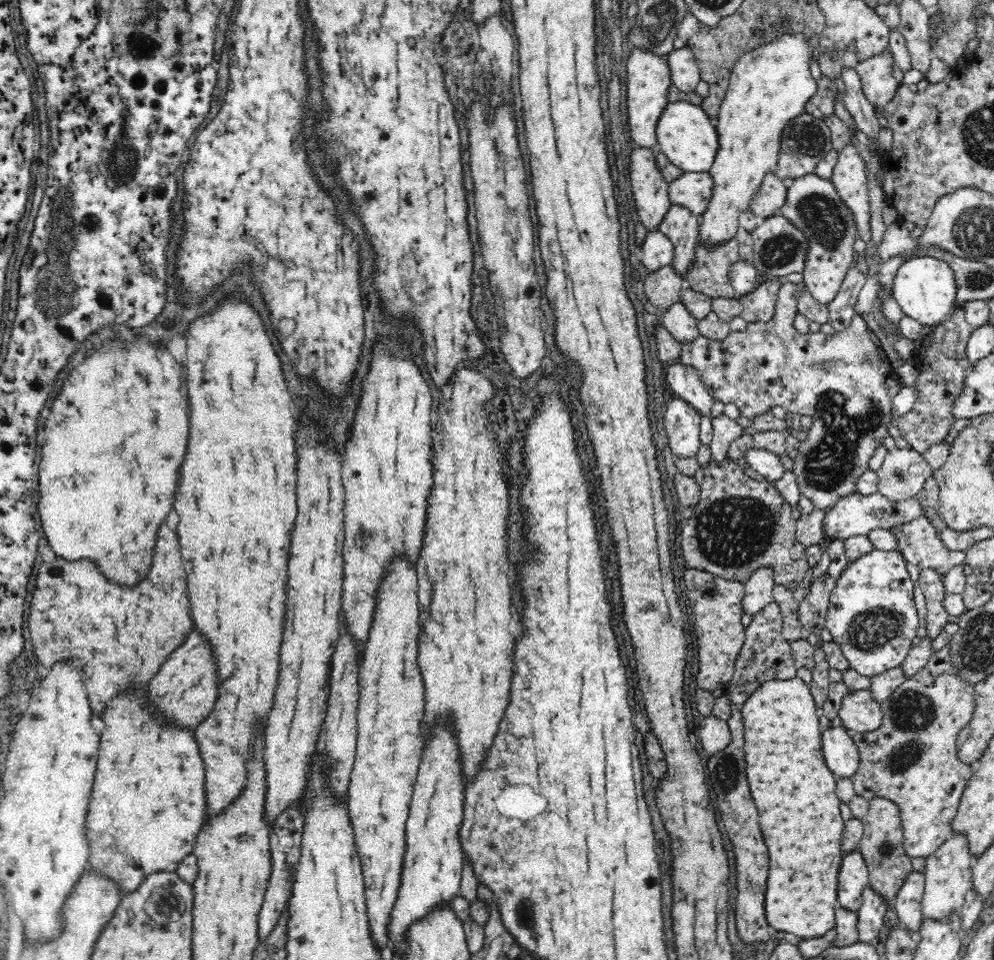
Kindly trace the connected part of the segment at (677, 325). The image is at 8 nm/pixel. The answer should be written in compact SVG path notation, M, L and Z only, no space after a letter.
M681 301L672 304L665 311L660 312L660 315L660 326L664 326L681 345L699 338L698 320L689 313Z

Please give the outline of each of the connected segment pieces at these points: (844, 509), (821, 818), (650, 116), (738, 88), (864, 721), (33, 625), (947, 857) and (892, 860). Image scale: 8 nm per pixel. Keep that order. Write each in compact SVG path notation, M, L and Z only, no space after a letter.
M855 491L843 496L831 508L825 510L823 529L827 540L846 540L850 536L864 536L874 528L890 530L902 524L912 522L915 518L923 516L923 508L916 497L900 501L888 500L878 491L872 494L860 494Z
M799 677L790 680L770 680L763 683L755 692L749 696L744 702L741 715L744 720L744 752L746 752L746 776L748 776L748 784L750 784L750 792L752 792L752 800L758 808L760 814L760 828L762 828L762 836L764 842L768 846L768 854L770 854L770 874L768 874L768 888L766 888L766 920L768 924L776 931L785 932L790 938L811 939L822 936L826 932L831 931L836 924L835 910L838 904L836 900L836 892L838 892L838 868L842 862L842 832L844 832L844 820L840 816L840 800L836 796L836 775L832 774L826 764L824 764L824 756L822 756L822 732L819 729L819 715L814 696L810 691L810 686L804 683Z
M629 47L626 63L626 106L628 110L628 126L630 138L635 148L652 148L658 150L659 144L655 135L656 125L662 111L669 103L667 94L673 85L667 55L658 56L655 52L648 52L646 48Z
M800 32L777 34L775 40L762 44L734 64L729 85L721 102L718 120L715 127L718 135L718 150L710 167L709 175L712 177L714 192L712 200L706 211L699 216L697 241L705 244L706 248L714 244L724 244L736 237L739 228L738 217L742 212L750 209L752 197L759 192L760 185L768 173L777 169L778 155L781 145L781 134L789 120L800 116L810 110L817 93L817 81L810 73L808 61L810 59L809 37Z
M870 690L854 691L846 696L842 700L840 708L840 718L842 719L843 727L846 728L849 732L872 732L876 730L882 724L882 707L880 703L872 699L872 693Z
M166 524L160 526L153 556L148 574L144 576L144 580L136 584L134 590L120 588L116 586L116 582L107 580L93 560L70 562L55 556L50 562L38 561L39 570L28 618L34 654L47 669L70 658L72 661L74 658L79 660L84 673L88 701L94 715L100 716L104 713L109 701L123 691L140 691L149 687L164 660L186 640L188 632L192 631L190 601L187 597L187 574L182 560L179 536Z
M962 834L948 837L930 856L925 858L925 885L921 900L923 918L948 920L952 910L960 910L972 886L971 868L975 858L970 854L967 838Z
M872 798L869 810L862 818L863 837L857 845L857 850L864 857L869 872L869 887L873 888L886 903L892 902L906 877L913 871L910 857L903 847L903 826L900 818L900 806L886 798Z

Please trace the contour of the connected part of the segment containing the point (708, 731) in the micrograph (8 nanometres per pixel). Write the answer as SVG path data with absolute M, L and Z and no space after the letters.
M712 715L702 717L699 722L698 736L702 749L711 757L719 755L721 750L728 747L732 739L727 721Z

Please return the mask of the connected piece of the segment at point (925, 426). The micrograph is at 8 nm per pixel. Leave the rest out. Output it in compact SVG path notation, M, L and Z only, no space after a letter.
M962 305L954 310L944 322L931 328L933 342L924 352L916 351L914 358L908 360L918 371L916 379L916 400L905 415L894 420L900 436L910 444L910 449L920 453L932 470L939 469L949 456L951 444L944 438L955 421L952 409L955 398L963 391L965 380L972 367L966 346L973 330L965 320Z

